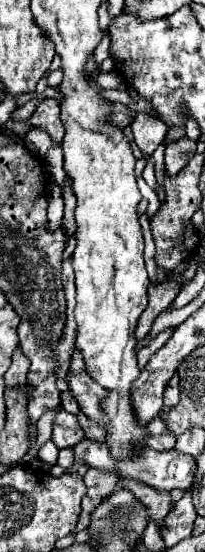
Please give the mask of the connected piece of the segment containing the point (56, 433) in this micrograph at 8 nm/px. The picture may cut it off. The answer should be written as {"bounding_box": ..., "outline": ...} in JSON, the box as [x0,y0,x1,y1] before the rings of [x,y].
{"bounding_box":[53,411,85,449],"outline":[[[57,411],[55,421],[53,421],[53,443],[63,449],[63,447],[73,447],[85,439],[85,433],[81,425],[77,423],[77,417],[67,411]]]}

